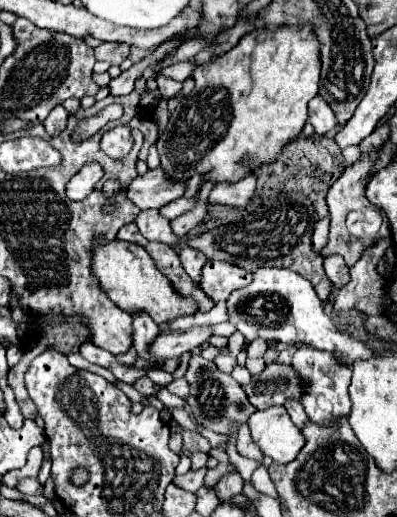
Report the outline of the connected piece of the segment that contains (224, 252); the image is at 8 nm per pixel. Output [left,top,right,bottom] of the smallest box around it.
[184,192,332,302]

